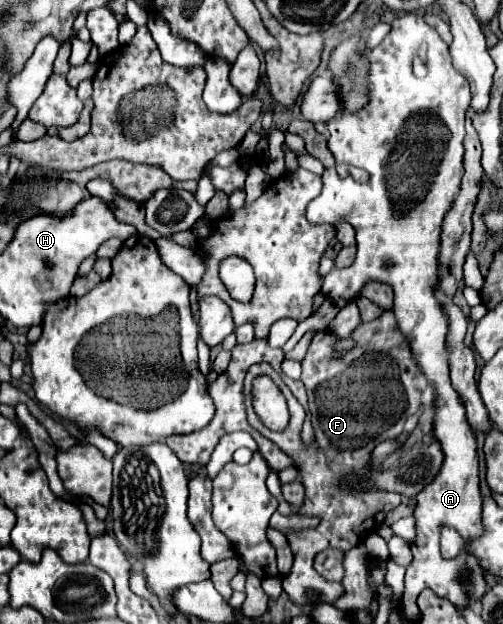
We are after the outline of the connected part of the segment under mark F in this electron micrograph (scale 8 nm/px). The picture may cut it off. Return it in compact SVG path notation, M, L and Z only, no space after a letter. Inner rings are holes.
M385 311L379 319L371 323L361 323L353 339L357 341L351 353L345 353L337 359L333 353L333 337L327 331L319 331L313 335L309 351L301 361L303 373L301 381L307 387L309 409L313 415L315 427L315 443L303 445L299 439L306 416L302 405L297 401L290 389L279 379L271 365L259 363L253 365L245 377L245 405L249 423L267 439L277 443L285 453L289 453L297 461L297 469L301 473L301 483L305 487L305 503L297 509L297 513L307 517L317 517L319 525L315 529L301 529L285 533L289 547L293 551L293 567L287 575L283 575L283 591L289 599L303 607L315 603L333 603L343 595L341 583L325 581L315 569L313 559L319 551L325 549L341 549L349 551L359 545L365 537L365 527L379 525L385 515L401 503L399 493L383 491L383 489L357 489L357 479L367 477L373 471L371 453L377 443L383 439L399 437L403 431L403 423L421 409L421 395L427 387L425 377L421 377L421 369L413 365L413 355L409 355L409 345L401 331L397 329L397 321L393 321L393 313ZM255 377L271 377L279 385L284 394L291 415L289 425L283 431L267 429L253 411L253 379ZM353 475L353 487L345 483L347 477ZM307 591L317 591L319 597L311 599Z

